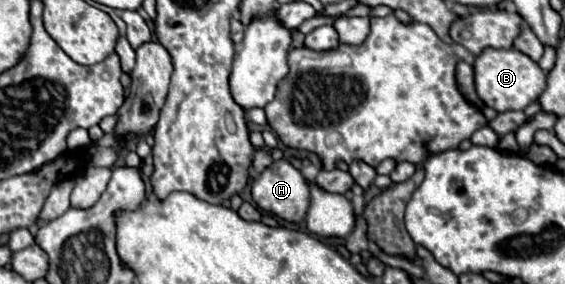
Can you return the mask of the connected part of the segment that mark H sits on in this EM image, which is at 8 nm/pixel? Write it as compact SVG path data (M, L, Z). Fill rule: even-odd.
M287 159L273 161L253 183L255 203L291 223L299 223L309 209L309 185Z

